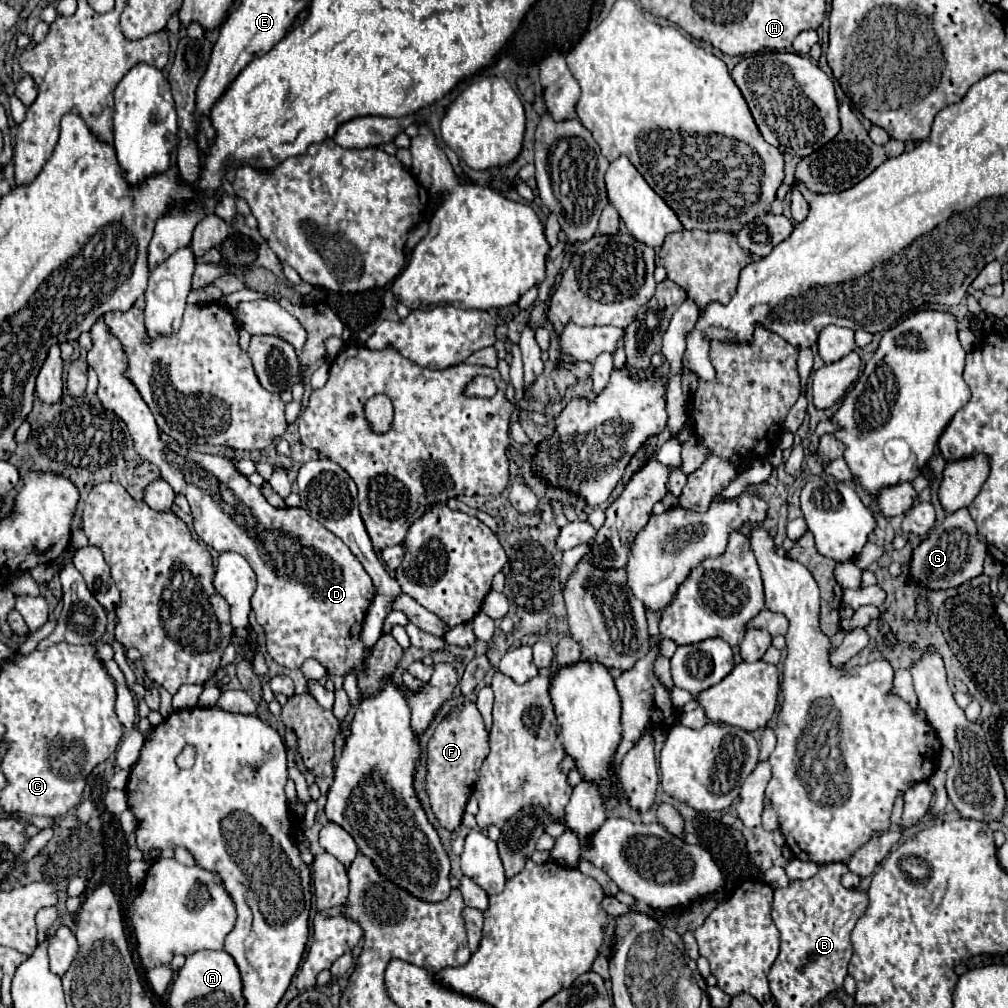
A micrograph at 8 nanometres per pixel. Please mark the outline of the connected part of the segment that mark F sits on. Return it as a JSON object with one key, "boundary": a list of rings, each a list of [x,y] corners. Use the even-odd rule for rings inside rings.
{"boundary":[[[466,701],[444,717],[444,721],[436,727],[428,743],[426,791],[430,795],[434,815],[448,831],[454,831],[462,821],[464,807],[472,795],[474,781],[478,779],[478,771],[486,755],[488,755],[488,733],[484,729],[482,715],[476,709],[476,703]]]}

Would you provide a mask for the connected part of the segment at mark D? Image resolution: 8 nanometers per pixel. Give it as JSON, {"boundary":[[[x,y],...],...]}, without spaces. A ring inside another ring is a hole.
{"boundary":[[[100,319],[92,331],[90,337],[94,341],[94,347],[88,351],[88,365],[98,373],[98,399],[106,409],[112,409],[126,425],[128,431],[134,439],[136,451],[150,463],[154,463],[160,469],[162,479],[174,489],[174,493],[182,493],[192,509],[192,519],[194,519],[194,531],[198,537],[210,545],[218,553],[234,551],[240,553],[254,569],[258,587],[252,595],[252,611],[256,615],[258,625],[264,627],[266,631],[266,649],[270,657],[288,667],[302,667],[302,663],[310,657],[318,659],[330,675],[346,675],[352,667],[360,667],[360,677],[358,677],[358,687],[366,695],[376,693],[384,685],[384,677],[390,675],[402,655],[402,647],[396,643],[392,635],[382,635],[372,649],[372,653],[366,657],[366,663],[362,665],[364,659],[364,647],[360,643],[360,631],[362,631],[362,621],[364,615],[372,603],[374,595],[374,585],[368,573],[364,571],[362,563],[352,555],[352,551],[326,527],[322,527],[316,519],[312,519],[304,509],[274,509],[262,491],[254,487],[246,475],[238,473],[234,459],[228,457],[218,457],[218,455],[202,455],[196,451],[186,451],[178,443],[164,443],[160,441],[160,429],[148,409],[148,405],[142,401],[140,393],[136,387],[122,375],[126,369],[126,355],[122,351],[122,345],[116,337],[108,333],[108,327]]]}

